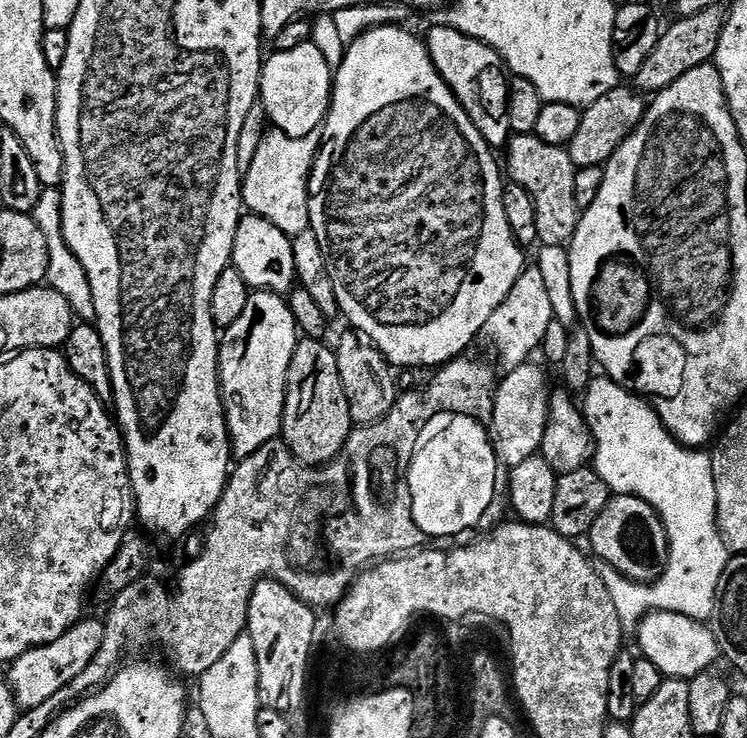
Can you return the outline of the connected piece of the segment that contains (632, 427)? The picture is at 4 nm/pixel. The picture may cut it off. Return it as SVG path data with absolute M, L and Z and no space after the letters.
M593 379L588 391L583 393L582 400L584 400L584 404L582 402L584 420L592 432L592 443L595 444L594 467L602 482L606 482L609 493L642 498L658 513L668 535L668 565L662 575L647 586L626 579L619 581L620 589L617 587L614 595L621 621L636 622L645 614L653 612L677 612L678 615L688 616L692 620L707 621L712 615L722 570L726 570L730 559L728 543L720 535L715 515L699 516L696 513L704 504L703 498L699 496L704 484L696 472L711 473L711 455L704 450L685 448L672 437L667 426L660 421L656 409L645 397L628 391L621 384L615 384L613 380Z

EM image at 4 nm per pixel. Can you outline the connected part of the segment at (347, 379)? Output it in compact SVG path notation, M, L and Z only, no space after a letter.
M355 330L347 331L342 333L340 341L334 344L334 351L338 362L338 374L346 390L346 402L350 406L350 418L356 426L377 424L397 402L397 373L393 365L389 364L374 346L370 334L362 334Z

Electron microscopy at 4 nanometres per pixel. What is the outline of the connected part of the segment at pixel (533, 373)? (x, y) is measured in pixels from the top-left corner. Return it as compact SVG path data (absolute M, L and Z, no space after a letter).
M529 362L511 369L508 376L496 385L493 408L490 415L490 439L496 451L496 459L505 469L526 462L526 458L537 455L542 446L548 418L550 385L536 362Z

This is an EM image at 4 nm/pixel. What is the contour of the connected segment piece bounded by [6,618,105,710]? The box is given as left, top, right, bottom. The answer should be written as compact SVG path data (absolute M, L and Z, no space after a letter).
M81 618L75 626L66 630L66 634L62 634L62 638L31 648L12 661L7 669L9 672L6 680L16 695L17 709L31 710L42 706L42 702L58 695L63 688L74 682L74 678L78 678L78 674L82 674L82 670L86 670L86 666L90 666L90 662L94 662L94 654L98 654L102 646L105 621L88 619Z

